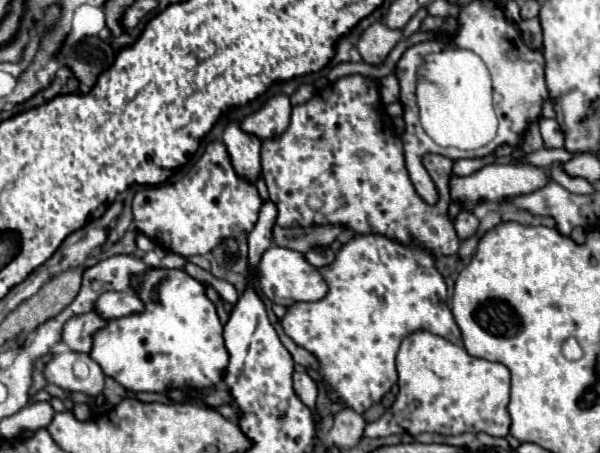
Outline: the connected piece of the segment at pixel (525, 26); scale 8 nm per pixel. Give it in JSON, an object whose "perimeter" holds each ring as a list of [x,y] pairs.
{"perimeter":[[[538,18],[522,20],[518,26],[520,26],[520,32],[522,32],[524,42],[530,48],[542,48],[542,26],[540,26],[540,20]]]}

